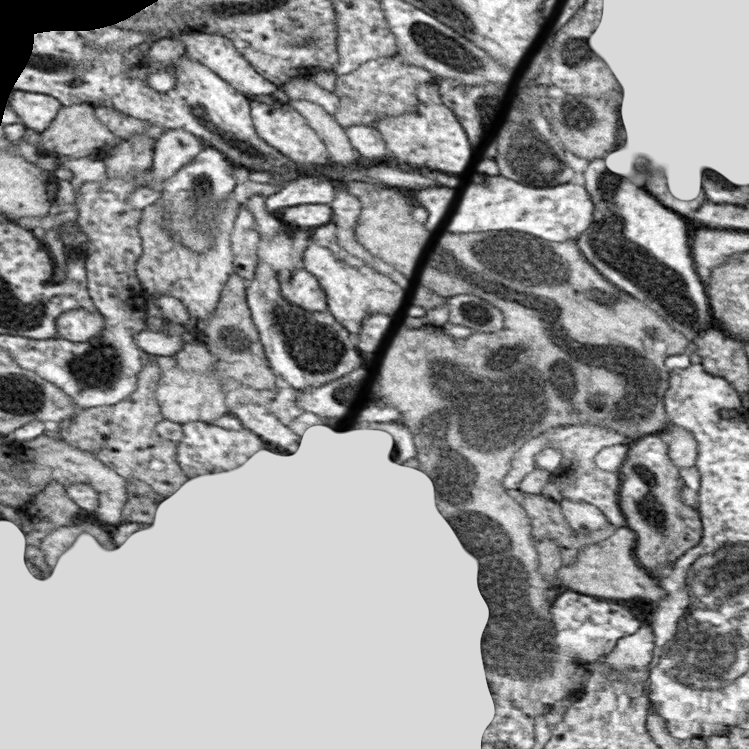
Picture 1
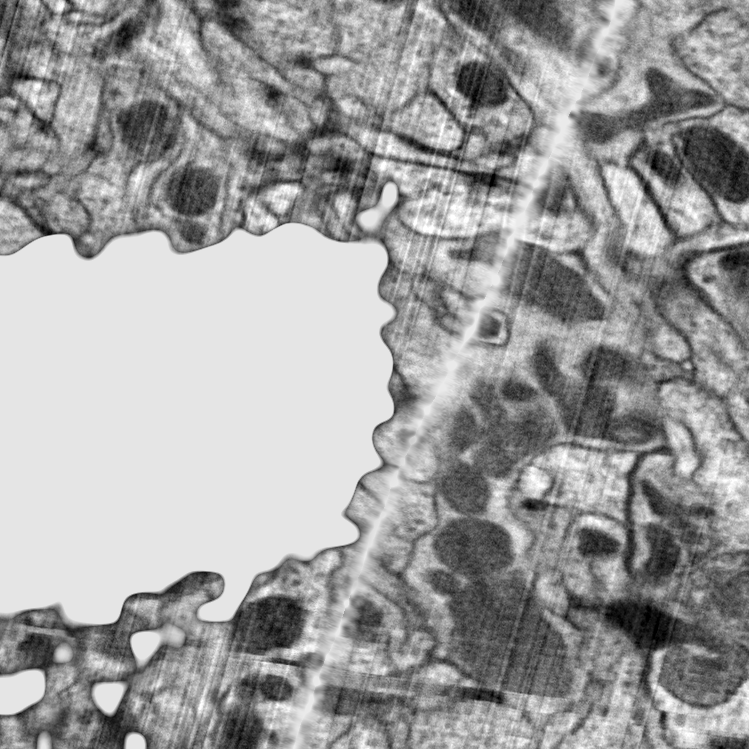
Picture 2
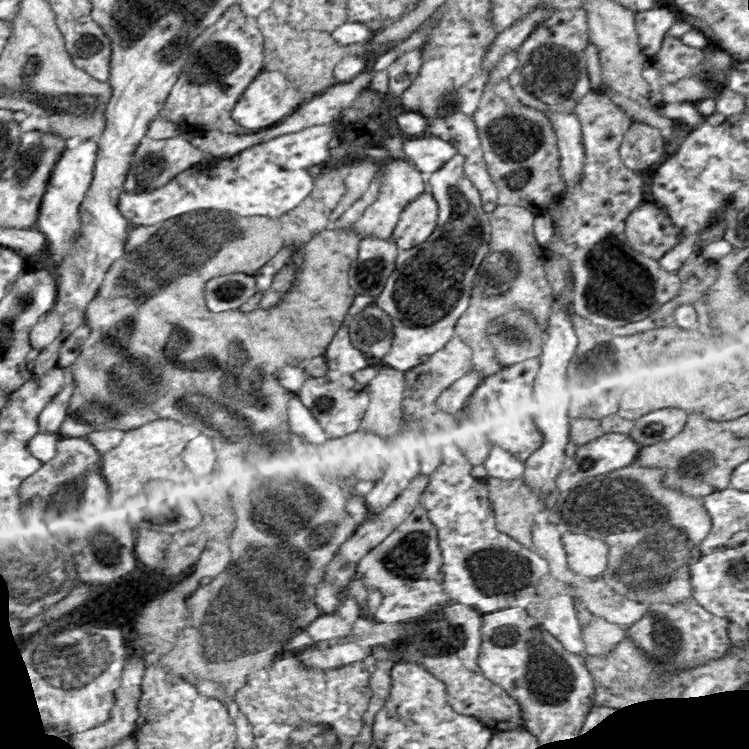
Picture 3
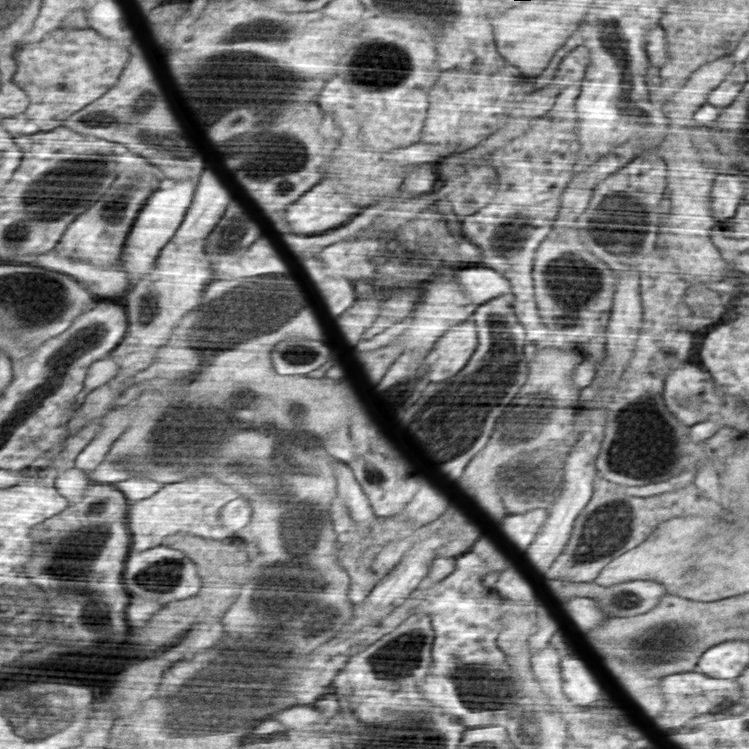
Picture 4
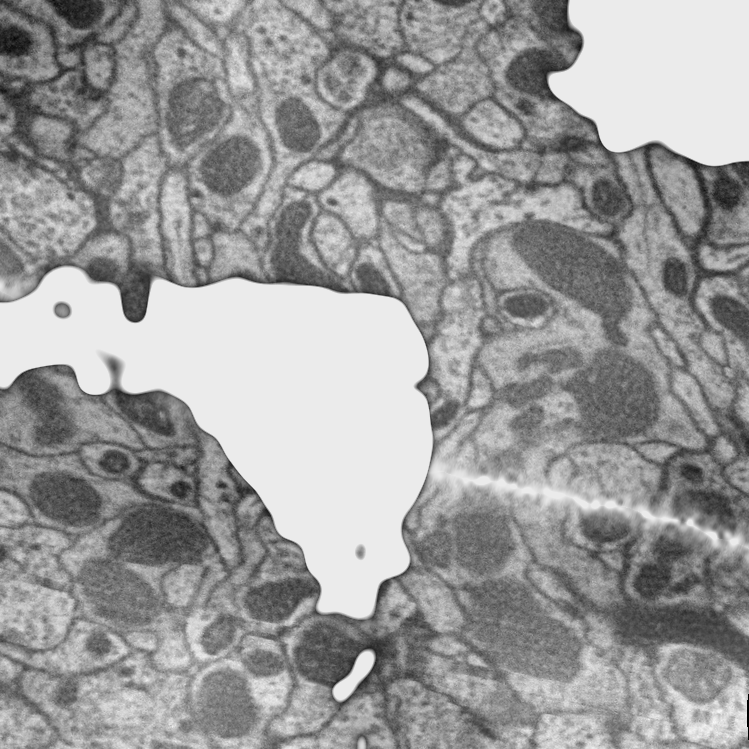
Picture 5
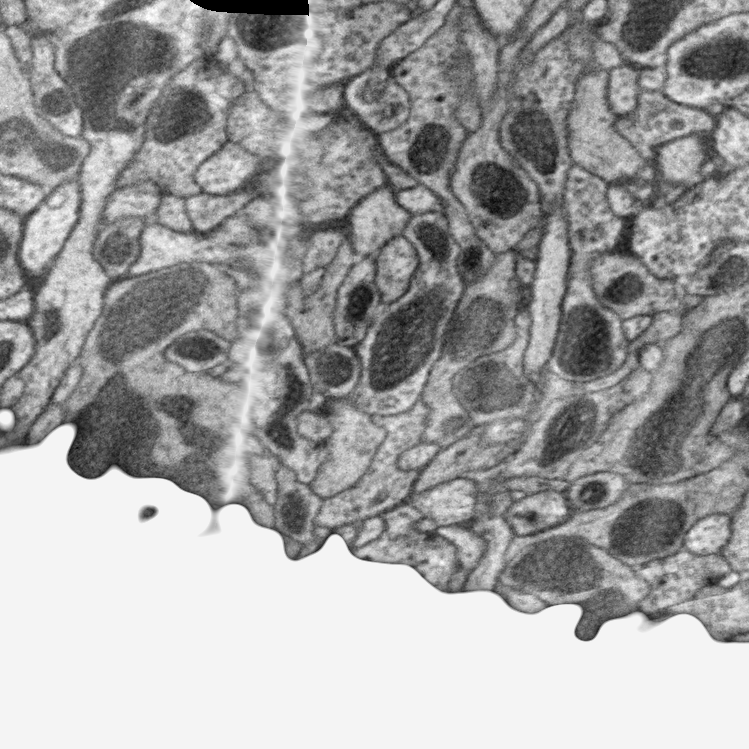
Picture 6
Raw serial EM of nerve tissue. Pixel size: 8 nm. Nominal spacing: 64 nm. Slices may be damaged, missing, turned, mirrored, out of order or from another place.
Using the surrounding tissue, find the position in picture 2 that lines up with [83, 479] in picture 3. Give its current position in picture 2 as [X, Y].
[651, 495]

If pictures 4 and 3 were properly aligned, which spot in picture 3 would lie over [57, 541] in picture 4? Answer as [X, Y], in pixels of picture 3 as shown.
[38, 500]

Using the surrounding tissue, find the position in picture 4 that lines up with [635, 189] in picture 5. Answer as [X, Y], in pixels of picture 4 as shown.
[203, 225]

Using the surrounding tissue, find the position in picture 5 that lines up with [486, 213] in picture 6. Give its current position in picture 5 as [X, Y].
[240, 188]

